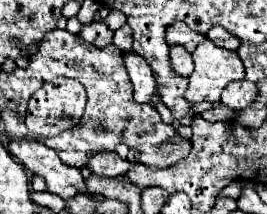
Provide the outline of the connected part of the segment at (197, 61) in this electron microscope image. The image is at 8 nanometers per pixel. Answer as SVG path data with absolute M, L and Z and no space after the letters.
M206 37L194 51L194 73L190 75L188 101L218 103L222 89L238 79L244 79L244 65L236 51L212 45Z

